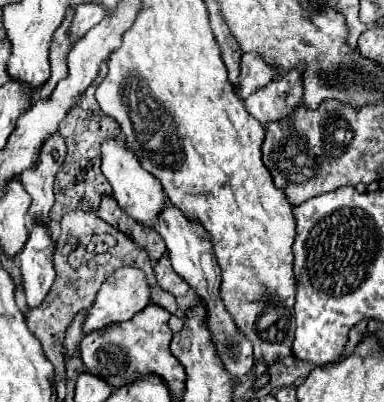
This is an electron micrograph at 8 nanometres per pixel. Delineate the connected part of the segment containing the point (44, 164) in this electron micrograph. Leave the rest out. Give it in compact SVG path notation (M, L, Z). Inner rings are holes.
M53 134L41 148L39 160L33 168L25 170L19 178L23 186L27 186L27 192L31 194L33 202L29 208L29 214L35 220L49 222L49 210L55 202L53 196L53 180L59 168L63 166L63 160L67 156L67 144L61 134Z

